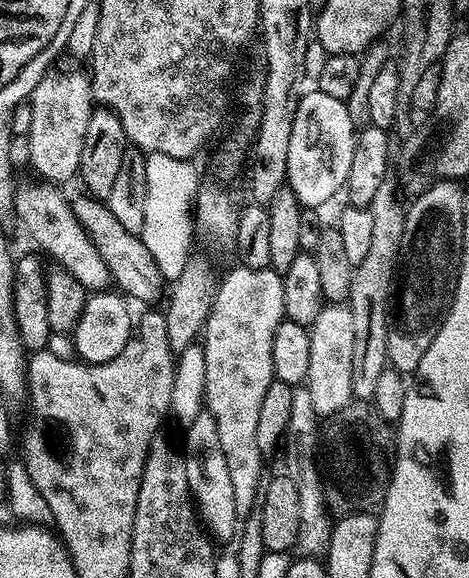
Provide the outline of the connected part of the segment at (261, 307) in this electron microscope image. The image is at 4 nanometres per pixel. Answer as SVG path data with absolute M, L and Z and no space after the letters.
M241 265L234 266L232 272L221 278L220 288L216 291L210 317L204 326L202 346L206 357L206 385L204 386L204 405L218 427L219 440L222 441L223 456L230 469L231 486L234 489L234 502L240 517L247 517L256 507L254 495L259 487L260 474L265 472L265 452L258 449L258 408L266 397L274 378L272 373L272 346L274 329L278 329L284 317L282 301L281 272L273 271L271 266L250 269Z

